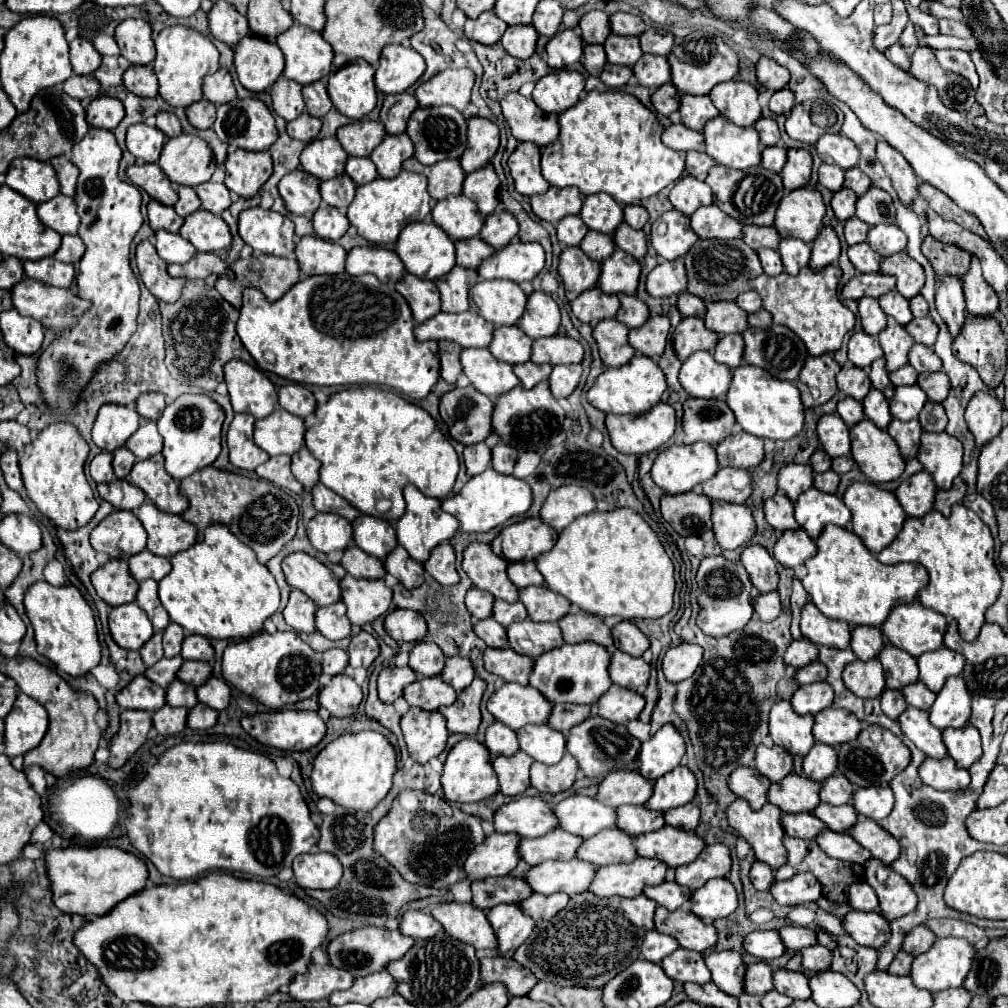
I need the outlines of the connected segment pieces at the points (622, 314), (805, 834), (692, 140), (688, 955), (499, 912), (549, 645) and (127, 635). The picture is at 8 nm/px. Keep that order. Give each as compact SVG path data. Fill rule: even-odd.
M618 294L618 300L620 300L620 310L618 310L616 318L622 324L626 324L628 328L638 328L638 326L642 326L648 320L650 310L638 296Z
M784 814L782 822L788 836L804 840L814 840L818 834L826 830L824 822L820 822L820 818L816 818L814 814Z
M672 124L662 132L662 142L676 150L676 152L688 152L688 150L704 150L704 136L702 132L690 130L684 124Z
M678 948L670 956L666 956L660 966L664 968L666 976L678 982L696 982L706 984L710 980L710 970L704 964L704 956L694 950Z
M520 904L494 906L488 914L488 920L492 922L502 954L510 948L518 948L520 944L524 944L524 940L532 934L536 926L536 922L532 922L532 918L528 918L528 914L520 910Z
M526 618L522 622L514 622L506 630L510 648L530 658L538 658L540 654L564 644L562 630L558 624L540 624Z
M136 602L112 608L108 622L112 638L120 648L138 650L152 638L152 622L148 622L148 616Z

